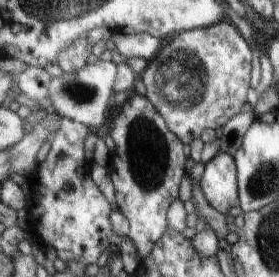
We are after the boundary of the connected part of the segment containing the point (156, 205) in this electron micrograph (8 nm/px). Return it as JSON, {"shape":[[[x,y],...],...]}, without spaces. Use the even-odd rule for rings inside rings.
{"shape":[[[137,90],[123,105],[111,135],[116,147],[111,152],[109,174],[115,183],[123,214],[131,223],[129,237],[135,241],[141,258],[146,258],[170,231],[169,211],[181,197],[183,181],[190,173],[187,169],[190,156],[185,151],[185,142],[171,129],[155,102]]]}

